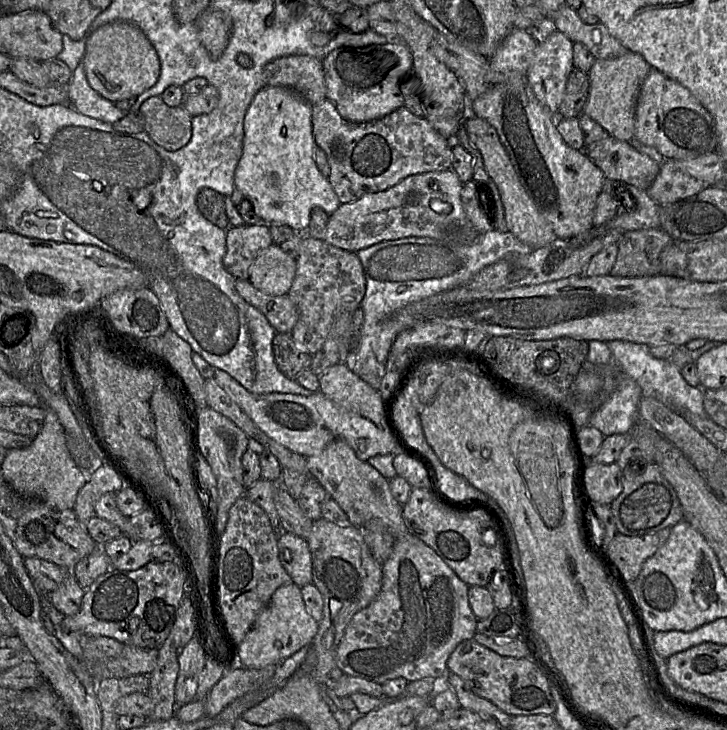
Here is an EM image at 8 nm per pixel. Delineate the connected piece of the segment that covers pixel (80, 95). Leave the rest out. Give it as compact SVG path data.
M83 60L73 72L68 85L69 105L79 113L96 120L113 124L128 112L103 98L88 82Z

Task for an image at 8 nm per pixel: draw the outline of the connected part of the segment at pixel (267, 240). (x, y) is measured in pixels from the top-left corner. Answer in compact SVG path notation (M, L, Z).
M266 226L231 227L227 231L225 269L236 279L249 279L249 269L259 253L273 244Z

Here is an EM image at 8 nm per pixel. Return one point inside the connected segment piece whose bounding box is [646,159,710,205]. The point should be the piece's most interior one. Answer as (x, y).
(672, 184)

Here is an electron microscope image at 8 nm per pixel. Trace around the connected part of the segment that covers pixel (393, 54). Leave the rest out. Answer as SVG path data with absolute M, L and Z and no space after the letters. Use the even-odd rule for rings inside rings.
M389 38L389 39L384 39L381 41L360 42L360 43L351 45L347 48L344 48L334 54L329 55L324 60L322 60L322 64L323 64L323 70L324 70L327 99L329 99L335 104L339 114L346 121L356 122L356 123L371 122L371 121L380 119L404 107L404 77L409 70L412 70L412 53L409 46L404 41L404 39Z

